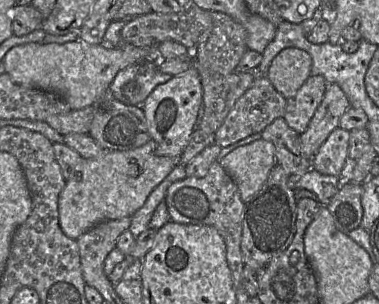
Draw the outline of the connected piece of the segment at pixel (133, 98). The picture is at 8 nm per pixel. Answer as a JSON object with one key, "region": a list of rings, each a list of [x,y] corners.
{"region":[[[144,61],[120,70],[109,89],[125,105],[142,106],[146,98],[171,75],[162,73],[155,61]]]}

